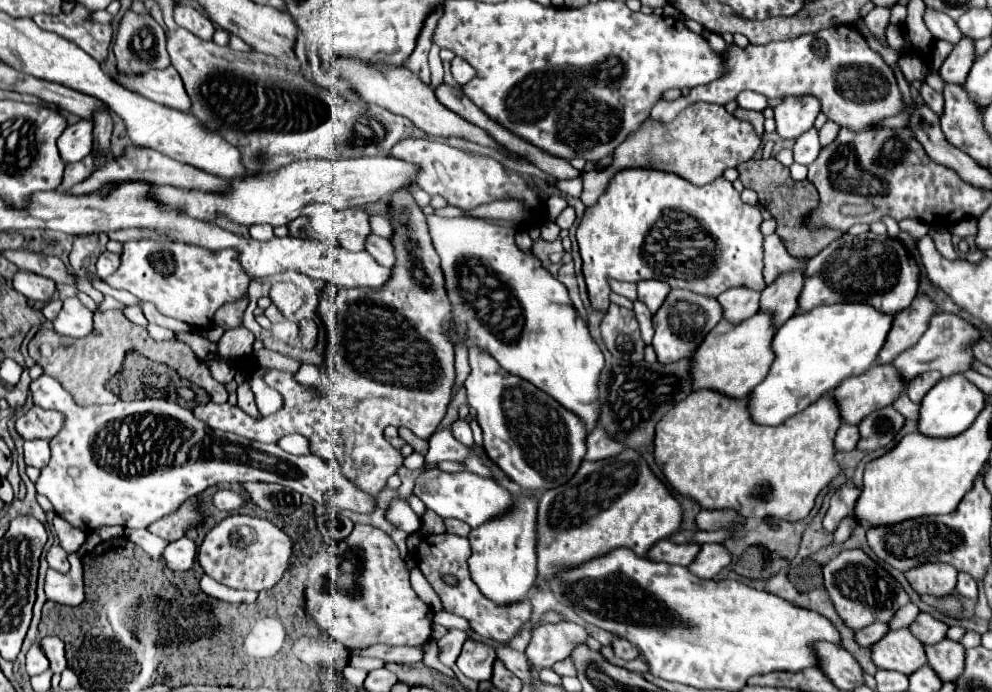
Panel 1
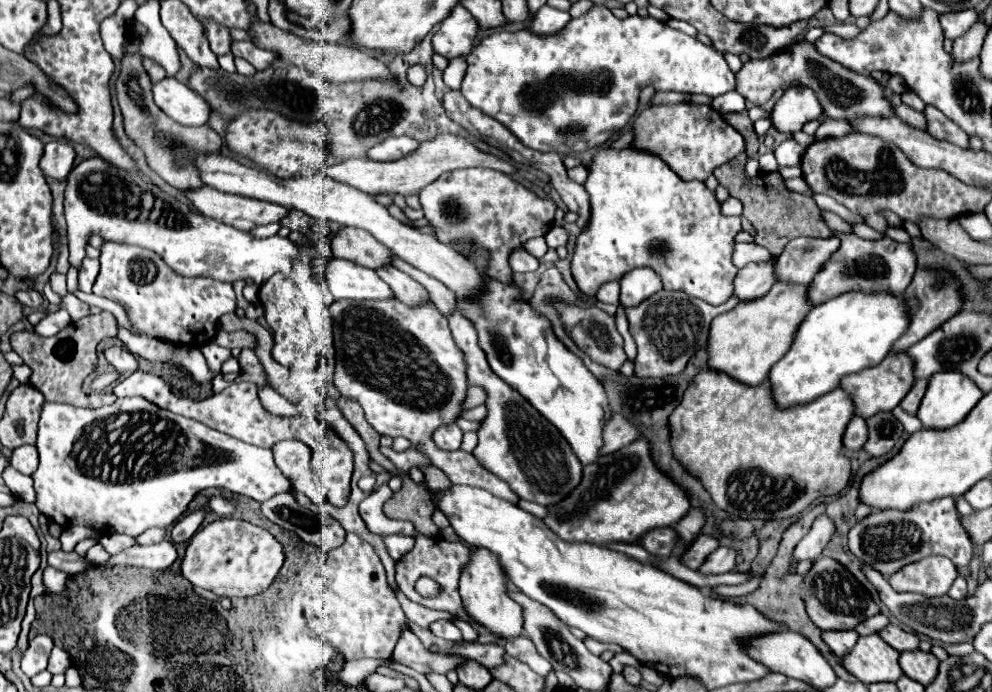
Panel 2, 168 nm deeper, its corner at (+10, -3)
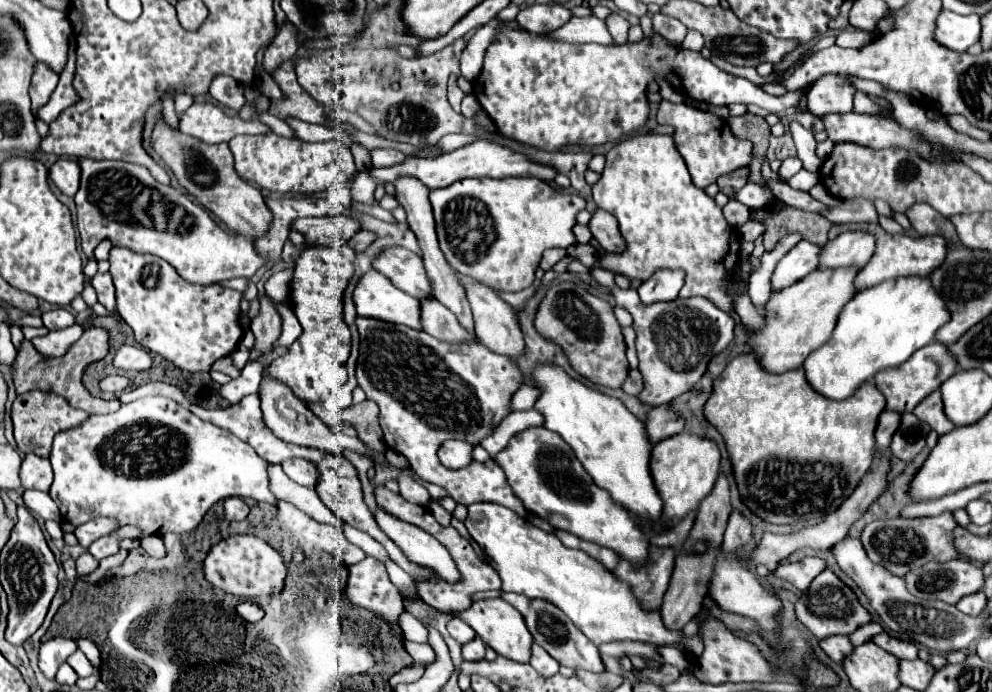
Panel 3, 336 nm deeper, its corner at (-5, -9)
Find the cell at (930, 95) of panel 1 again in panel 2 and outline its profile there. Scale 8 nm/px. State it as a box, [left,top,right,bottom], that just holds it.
[923,105,969,147]

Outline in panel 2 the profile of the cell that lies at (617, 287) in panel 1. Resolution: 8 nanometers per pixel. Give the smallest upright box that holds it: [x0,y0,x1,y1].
[597,283,619,305]

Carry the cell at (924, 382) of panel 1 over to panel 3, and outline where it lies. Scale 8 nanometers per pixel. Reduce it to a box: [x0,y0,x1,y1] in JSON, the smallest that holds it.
[912,391,954,435]

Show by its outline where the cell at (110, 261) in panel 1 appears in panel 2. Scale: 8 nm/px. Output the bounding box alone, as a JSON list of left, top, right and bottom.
[79,259,99,293]

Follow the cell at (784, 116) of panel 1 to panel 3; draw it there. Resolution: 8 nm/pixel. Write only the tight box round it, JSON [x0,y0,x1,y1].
[808,75,856,117]

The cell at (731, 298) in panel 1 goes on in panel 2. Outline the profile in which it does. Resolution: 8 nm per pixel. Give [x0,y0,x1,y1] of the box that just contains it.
[733,261,773,301]

